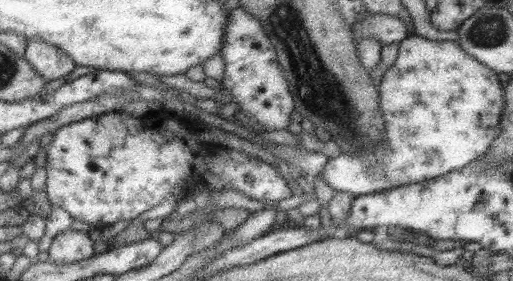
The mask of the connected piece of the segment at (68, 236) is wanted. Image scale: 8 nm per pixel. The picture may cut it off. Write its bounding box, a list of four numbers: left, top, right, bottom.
[47,228,94,264]

